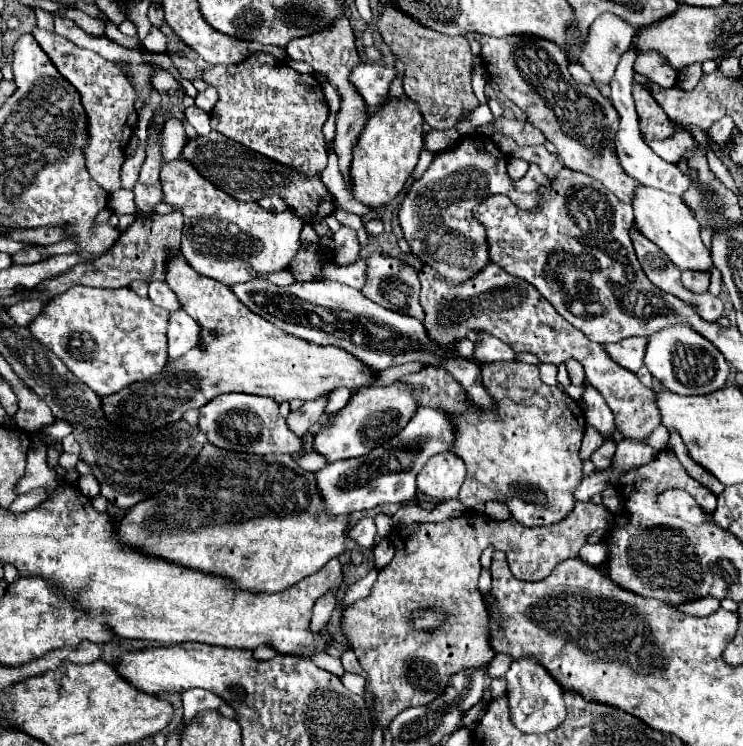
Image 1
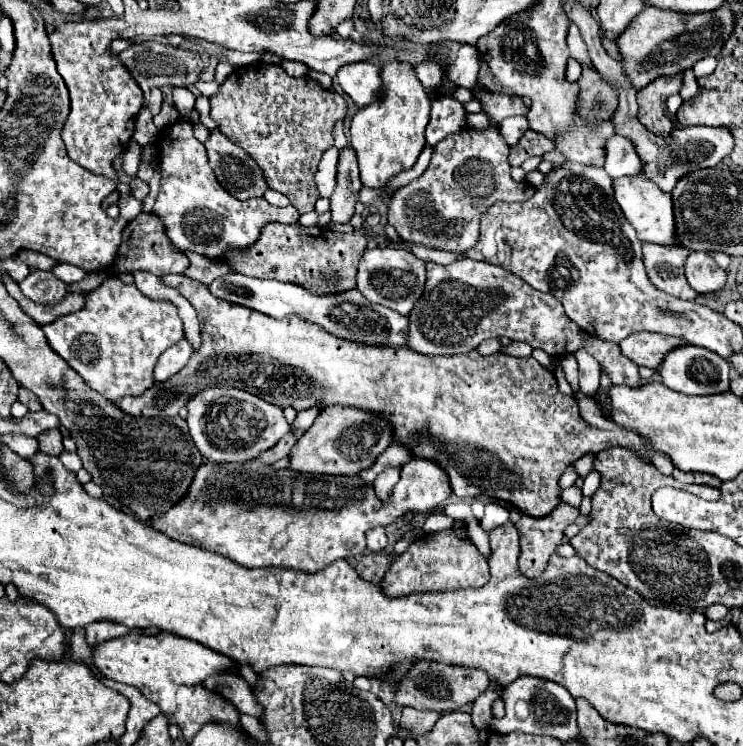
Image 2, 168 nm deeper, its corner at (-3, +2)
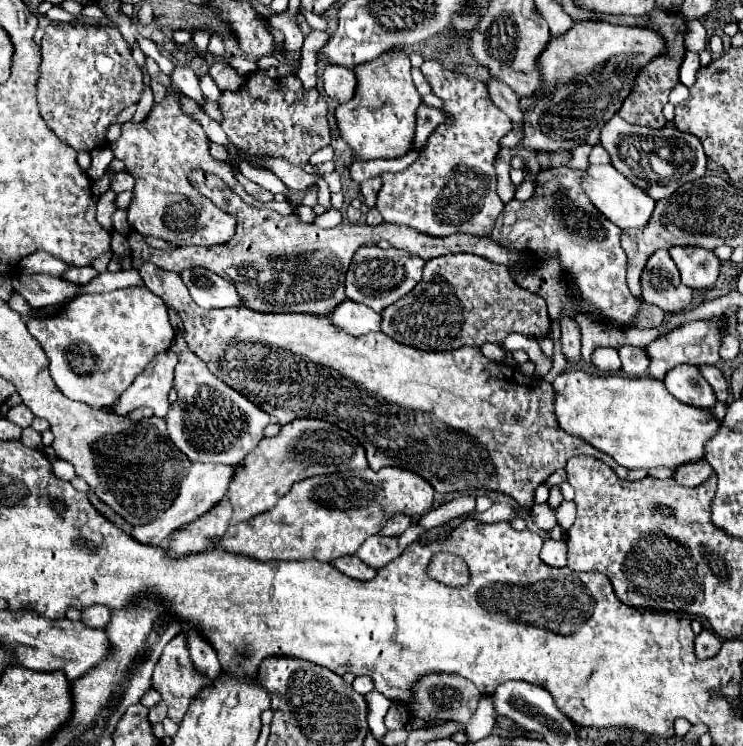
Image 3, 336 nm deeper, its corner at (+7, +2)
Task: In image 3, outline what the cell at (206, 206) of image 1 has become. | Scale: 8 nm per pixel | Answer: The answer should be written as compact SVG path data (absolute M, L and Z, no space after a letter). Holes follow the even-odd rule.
M167 93L167 97L161 103L153 105L145 121L141 123L127 121L123 125L121 137L111 143L111 151L115 153L117 159L125 161L125 169L135 177L135 189L133 189L135 195L127 209L127 217L129 225L137 229L141 235L159 237L177 247L223 245L235 235L237 219L231 213L217 207L211 199L201 195L189 181L189 173L197 169L221 177L229 185L229 189L237 193L247 205L267 207L283 217L295 213L289 201L261 203L255 201L251 195L247 195L243 187L235 181L231 169L209 155L209 139L205 131L197 121L193 121L181 111L177 95L173 93Z

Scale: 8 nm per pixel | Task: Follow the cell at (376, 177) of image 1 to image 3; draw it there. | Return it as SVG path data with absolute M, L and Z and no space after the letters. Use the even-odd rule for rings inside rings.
M389 51L367 65L357 65L357 89L349 103L337 107L337 127L343 141L351 147L357 161L397 159L413 149L415 111L423 103L411 79L407 53Z

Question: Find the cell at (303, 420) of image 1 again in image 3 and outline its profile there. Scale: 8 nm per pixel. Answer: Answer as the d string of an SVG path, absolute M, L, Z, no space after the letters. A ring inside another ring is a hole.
M193 463L189 475L185 477L185 481L181 483L181 491L175 499L175 503L155 521L147 523L147 525L137 525L131 531L131 537L135 537L137 541L145 543L145 545L161 545L161 541L179 525L191 523L197 517L201 517L203 513L207 513L213 505L217 505L223 495L227 493L231 479L235 475L235 467L233 465L219 465L219 463Z

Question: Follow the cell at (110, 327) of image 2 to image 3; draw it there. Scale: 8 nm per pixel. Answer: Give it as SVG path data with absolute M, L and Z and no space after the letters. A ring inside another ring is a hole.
M147 287L81 295L55 317L29 319L27 329L47 353L51 377L59 391L73 401L97 409L111 409L135 381L137 373L141 373L155 353L167 351L175 337L165 301Z

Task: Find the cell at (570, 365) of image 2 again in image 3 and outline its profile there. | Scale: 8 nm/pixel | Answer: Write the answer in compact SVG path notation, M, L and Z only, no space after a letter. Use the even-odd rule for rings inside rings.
M563 371L555 381L555 415L561 429L585 439L589 445L603 453L609 453L619 465L627 469L677 469L685 463L693 463L705 457L705 443L715 437L723 421L715 419L713 411L705 411L693 405L681 405L659 379L653 377L619 377L619 375L593 375L587 371Z

